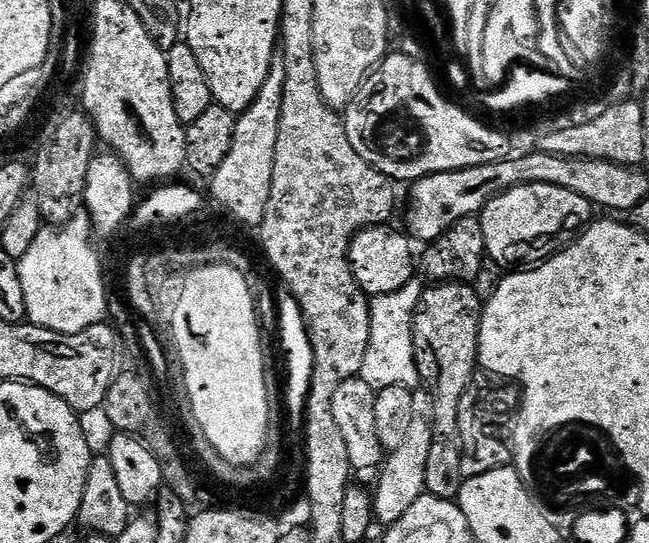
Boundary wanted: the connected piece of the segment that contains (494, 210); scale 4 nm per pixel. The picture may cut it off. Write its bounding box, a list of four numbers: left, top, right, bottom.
[478,184,594,270]

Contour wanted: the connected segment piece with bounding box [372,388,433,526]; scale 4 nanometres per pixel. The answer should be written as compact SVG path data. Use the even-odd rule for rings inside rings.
M424 388L415 389L412 397L414 398L414 419L411 420L409 425L409 433L405 441L401 443L396 449L393 449L383 461L379 474L378 486L376 494L374 492L373 515L378 522L384 523L384 526L391 526L396 523L398 518L402 516L414 504L414 502L425 493L425 474L426 466L429 464L430 448L433 446L433 404L431 393Z

